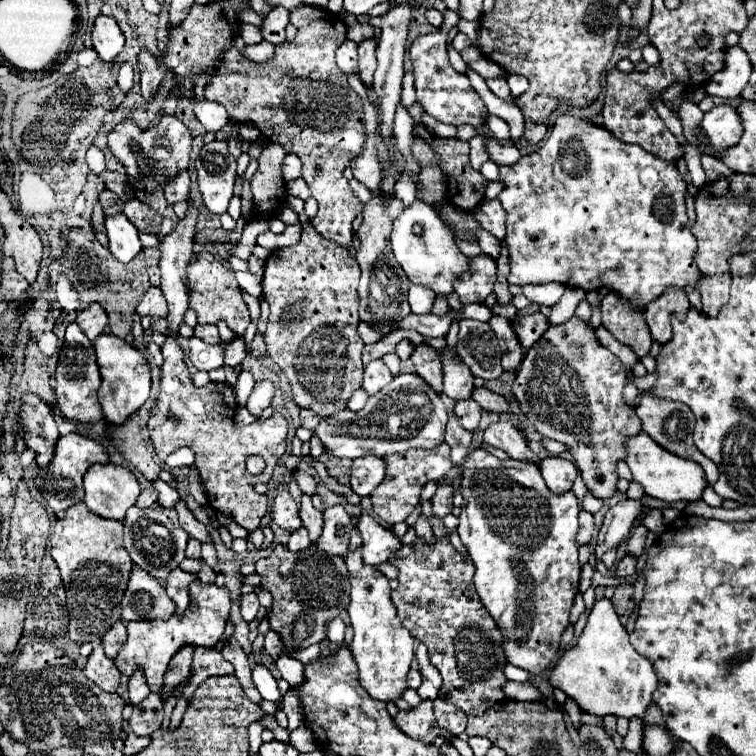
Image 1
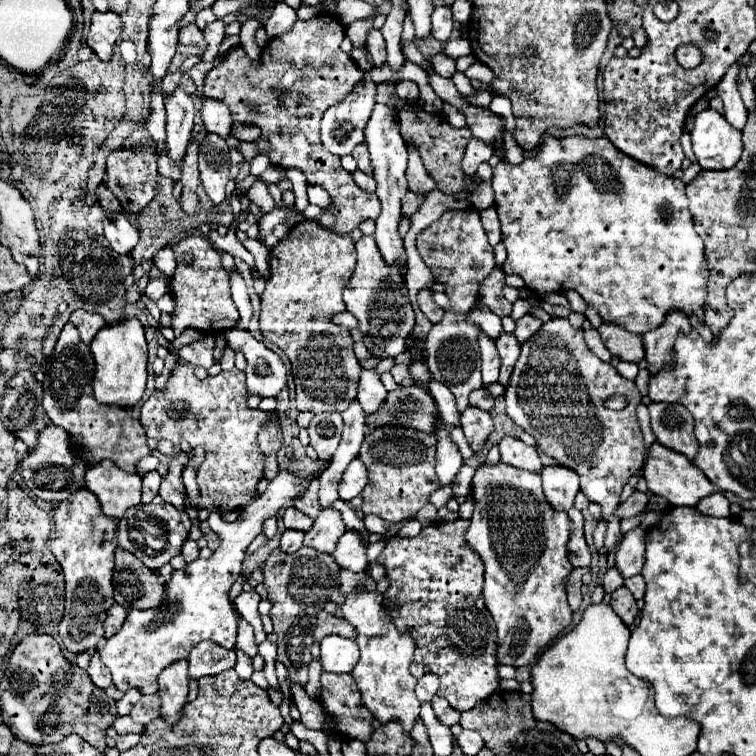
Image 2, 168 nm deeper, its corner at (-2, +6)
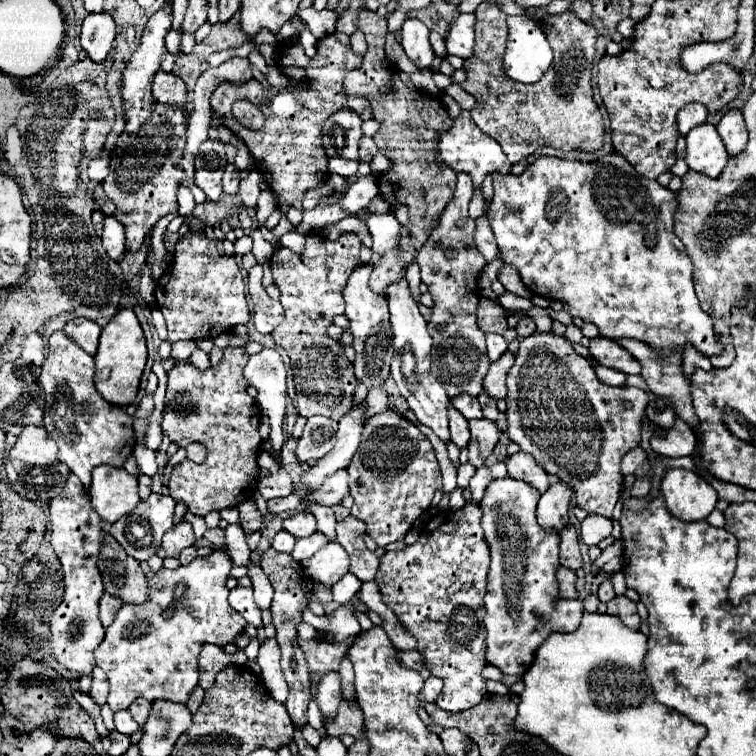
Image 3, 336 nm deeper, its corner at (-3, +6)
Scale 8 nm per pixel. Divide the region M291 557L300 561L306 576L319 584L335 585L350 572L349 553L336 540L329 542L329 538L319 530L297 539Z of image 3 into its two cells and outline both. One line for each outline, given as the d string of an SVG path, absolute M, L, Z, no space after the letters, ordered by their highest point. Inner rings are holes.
M316 530L308 537L297 539L293 551L291 551L291 557L293 557L294 561L303 563L313 557L315 553L318 553L327 543L329 543L329 538L321 531Z
M336 540L327 543L302 565L307 577L329 586L335 585L350 572L349 553Z

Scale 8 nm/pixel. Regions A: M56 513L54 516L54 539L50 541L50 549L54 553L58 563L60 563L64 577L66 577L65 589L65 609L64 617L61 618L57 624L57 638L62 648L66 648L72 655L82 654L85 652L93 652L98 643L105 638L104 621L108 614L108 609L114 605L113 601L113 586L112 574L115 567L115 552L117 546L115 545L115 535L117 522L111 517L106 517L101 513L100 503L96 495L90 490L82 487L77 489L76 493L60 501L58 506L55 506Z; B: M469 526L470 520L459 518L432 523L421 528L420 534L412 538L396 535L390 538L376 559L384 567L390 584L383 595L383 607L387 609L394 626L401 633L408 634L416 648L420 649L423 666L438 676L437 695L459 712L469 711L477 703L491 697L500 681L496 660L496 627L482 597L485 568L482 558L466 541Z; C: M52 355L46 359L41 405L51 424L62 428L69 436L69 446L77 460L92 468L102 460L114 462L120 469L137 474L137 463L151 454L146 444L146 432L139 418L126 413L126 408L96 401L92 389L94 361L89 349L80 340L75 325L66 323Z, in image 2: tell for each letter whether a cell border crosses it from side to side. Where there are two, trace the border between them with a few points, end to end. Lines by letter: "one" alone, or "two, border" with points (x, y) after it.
A: one
B: one
C: one

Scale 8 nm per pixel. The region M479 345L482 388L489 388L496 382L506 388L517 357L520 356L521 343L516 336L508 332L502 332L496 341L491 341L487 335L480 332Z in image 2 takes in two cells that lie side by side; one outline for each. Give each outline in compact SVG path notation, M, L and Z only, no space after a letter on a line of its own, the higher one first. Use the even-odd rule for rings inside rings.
M480 332L479 345L482 359L482 388L489 388L491 384L498 381L500 356L497 353L495 341L491 341L483 332Z
M502 332L500 337L495 341L495 344L497 353L500 356L500 370L497 383L506 388L517 357L520 356L521 343L518 342L513 334Z

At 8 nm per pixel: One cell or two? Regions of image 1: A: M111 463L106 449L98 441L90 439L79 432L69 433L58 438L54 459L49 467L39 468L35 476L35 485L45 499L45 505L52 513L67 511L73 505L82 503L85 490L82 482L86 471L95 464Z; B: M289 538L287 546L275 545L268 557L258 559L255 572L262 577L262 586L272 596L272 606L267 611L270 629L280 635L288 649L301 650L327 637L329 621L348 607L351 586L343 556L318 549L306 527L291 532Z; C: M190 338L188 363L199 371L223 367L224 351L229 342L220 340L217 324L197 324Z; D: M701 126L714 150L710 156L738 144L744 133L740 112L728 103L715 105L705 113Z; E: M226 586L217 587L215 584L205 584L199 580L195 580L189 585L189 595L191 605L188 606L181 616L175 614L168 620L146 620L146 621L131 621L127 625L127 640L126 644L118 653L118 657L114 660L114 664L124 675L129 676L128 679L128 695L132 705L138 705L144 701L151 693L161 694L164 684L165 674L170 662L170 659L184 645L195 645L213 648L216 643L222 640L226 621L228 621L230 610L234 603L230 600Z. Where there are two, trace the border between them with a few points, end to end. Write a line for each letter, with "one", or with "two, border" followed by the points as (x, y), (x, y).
A: one
B: two, border (313, 544), (302, 550), (291, 550), (286, 546)
C: two, border (193, 336), (210, 343), (220, 340)
D: one
E: two, border (128, 675), (137, 666), (143, 672), (148, 688), (151, 691)

